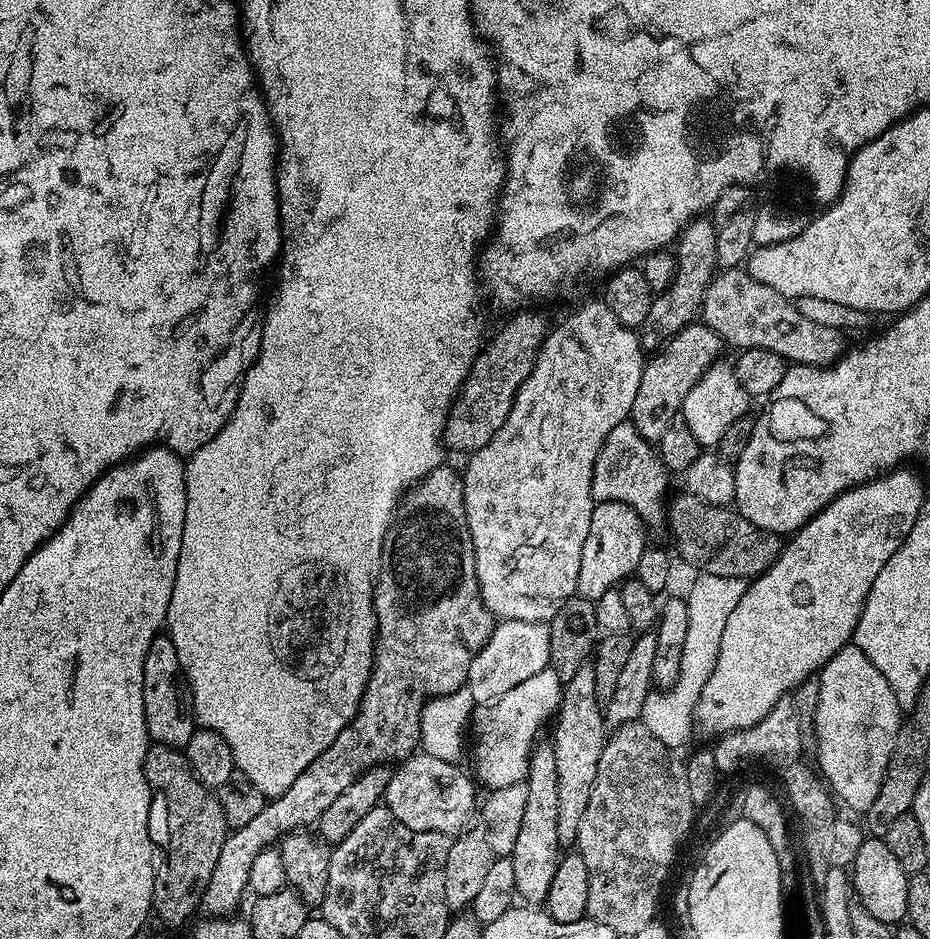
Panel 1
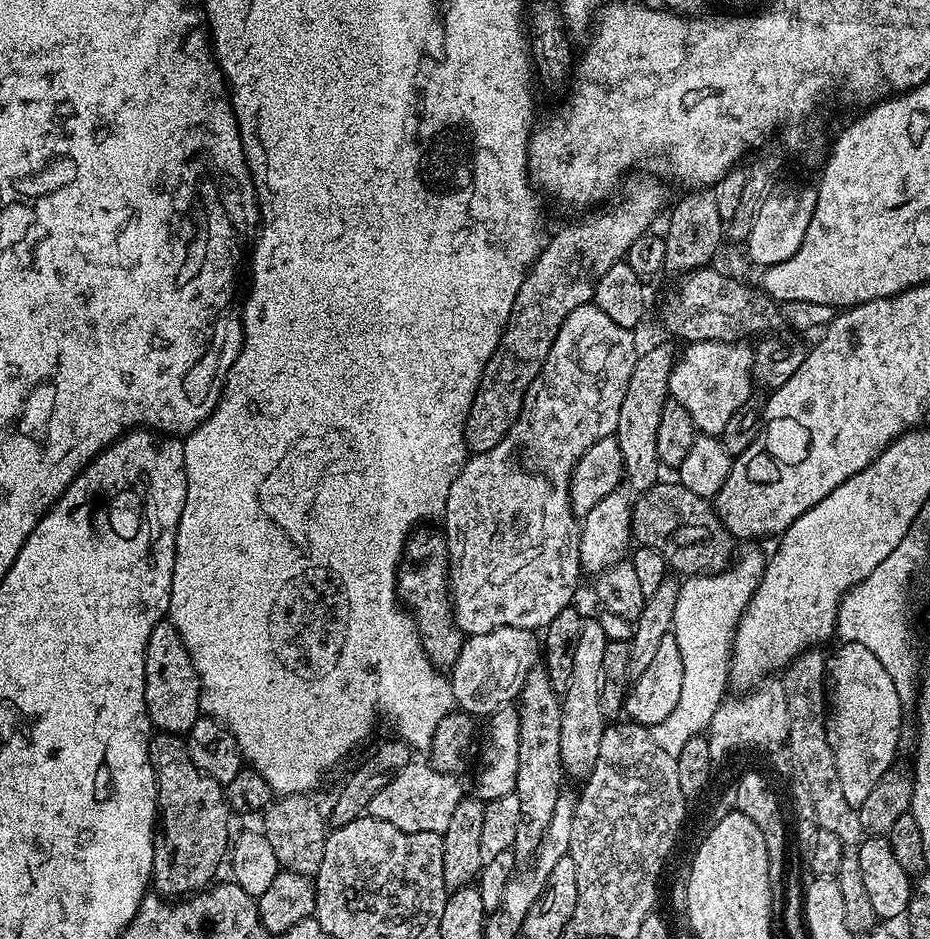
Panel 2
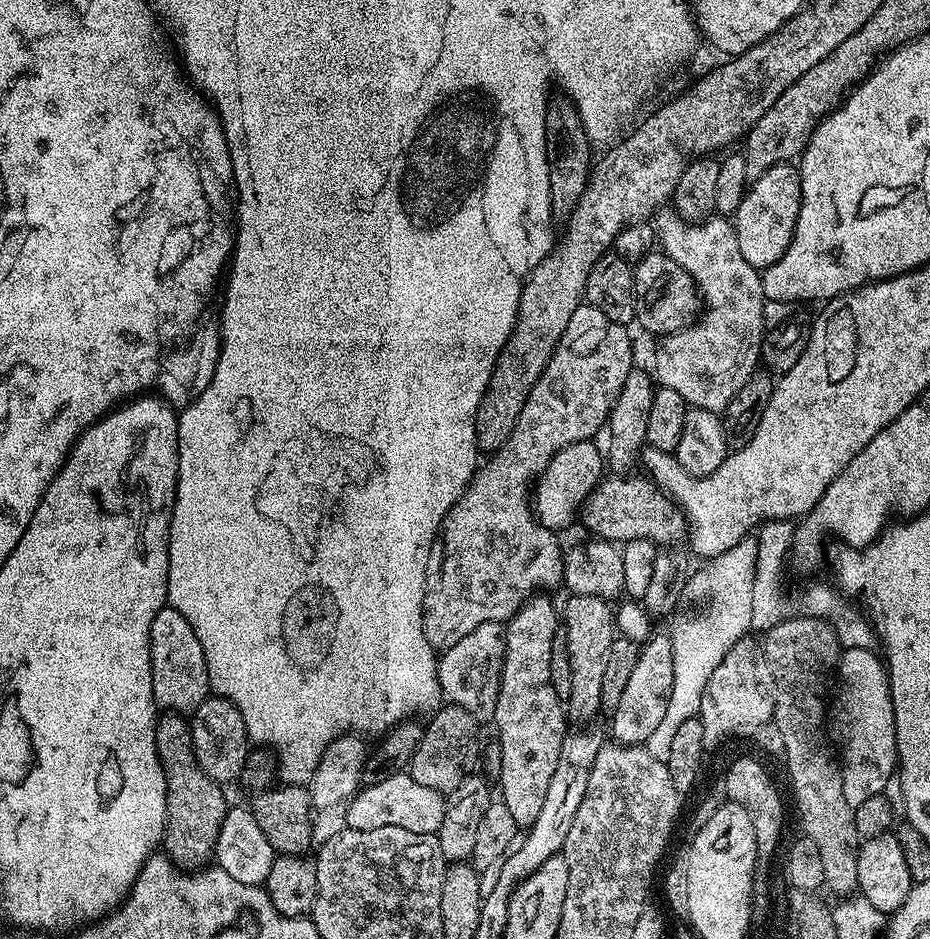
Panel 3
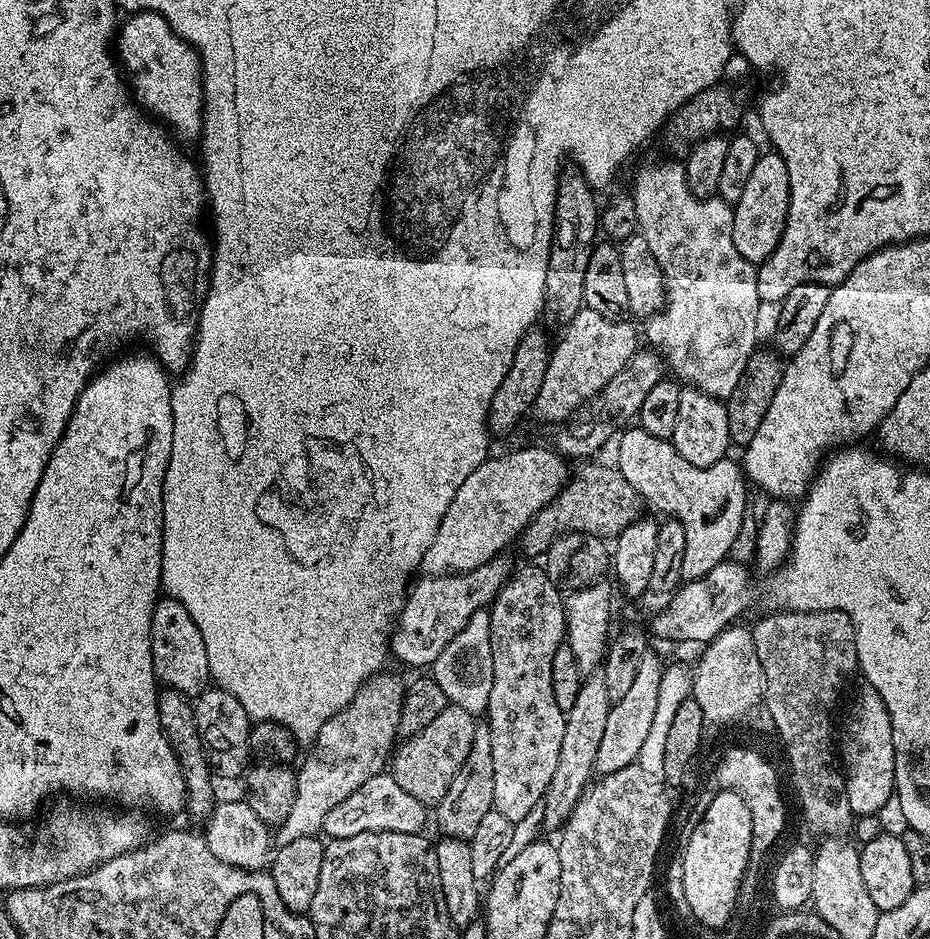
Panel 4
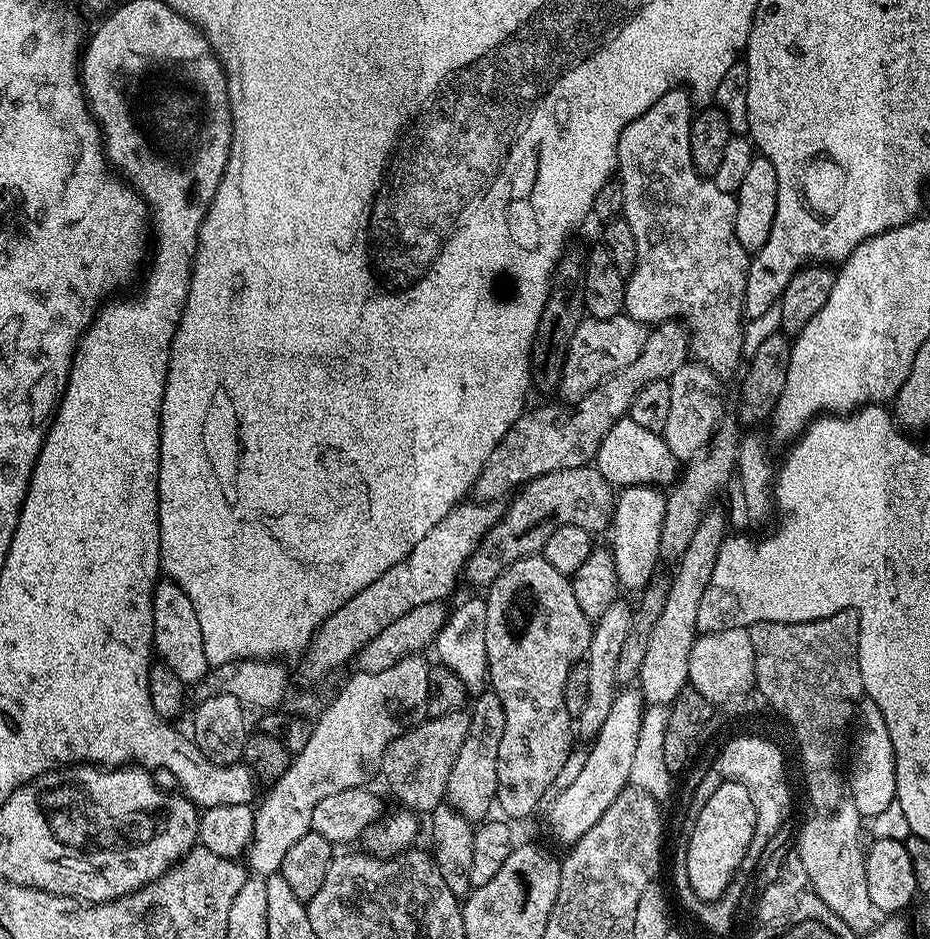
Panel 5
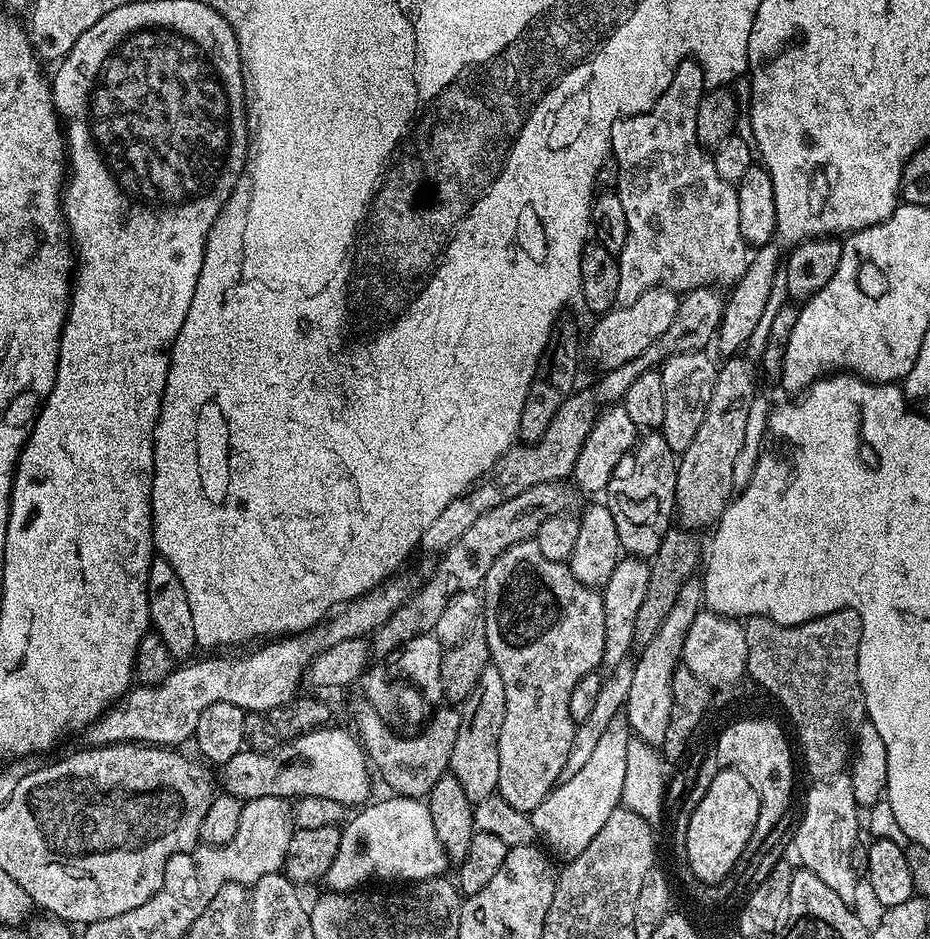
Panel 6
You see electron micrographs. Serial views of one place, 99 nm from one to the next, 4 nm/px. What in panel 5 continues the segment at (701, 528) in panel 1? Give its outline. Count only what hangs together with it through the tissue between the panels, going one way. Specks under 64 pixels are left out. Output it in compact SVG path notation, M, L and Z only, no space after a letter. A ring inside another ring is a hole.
M595 466L563 468L535 476L511 497L513 500L508 508L506 504L498 523L478 542L474 554L470 554L464 566L463 579L480 588L476 590L487 589L498 578L498 574L502 574L502 570L514 562L543 553L546 538L550 538L556 528L567 524L582 526L582 530L593 534L599 534L603 528L605 531L612 522L616 497L613 485L602 478Z

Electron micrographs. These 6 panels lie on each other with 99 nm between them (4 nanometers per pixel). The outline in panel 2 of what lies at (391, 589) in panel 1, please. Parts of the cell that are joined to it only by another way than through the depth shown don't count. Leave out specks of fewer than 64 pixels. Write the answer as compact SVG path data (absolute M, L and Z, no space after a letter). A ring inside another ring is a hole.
M439 531L411 533L404 549L402 563L396 573L396 591L400 603L410 613L420 631L420 644L428 659L441 670L451 669L458 658L466 636L452 615L450 599L450 557L447 539Z

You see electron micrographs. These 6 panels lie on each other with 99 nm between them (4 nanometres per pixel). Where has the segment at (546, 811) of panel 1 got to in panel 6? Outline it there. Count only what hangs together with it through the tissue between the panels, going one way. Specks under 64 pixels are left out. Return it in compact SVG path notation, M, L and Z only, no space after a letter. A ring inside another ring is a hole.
M535 539L523 540L510 550L506 550L490 566L482 585L482 623L486 630L486 642L488 643L488 655L491 667L502 674L502 686L506 686L506 718L502 718L502 734L498 734L498 795L503 800L510 802L514 810L531 814L537 806L560 784L562 768L566 764L566 758L570 755L570 748L574 743L577 725L570 718L570 698L574 690L579 686L580 680L586 678L586 674L597 671L602 665L602 654L606 646L606 610L604 609L604 597L595 588L588 588L568 569L567 563L551 560L538 550Z

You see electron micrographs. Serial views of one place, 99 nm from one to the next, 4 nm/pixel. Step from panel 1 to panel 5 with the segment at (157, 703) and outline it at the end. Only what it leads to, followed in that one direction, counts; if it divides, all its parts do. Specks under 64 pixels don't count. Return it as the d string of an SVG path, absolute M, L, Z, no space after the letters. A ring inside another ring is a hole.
M167 578L157 579L152 589L152 613L154 614L154 634L152 646L159 663L170 666L174 674L185 686L192 686L195 680L203 678L210 672L206 658L206 646L202 646L202 626L198 622L198 614L194 614L194 606L190 598L186 598L186 590Z

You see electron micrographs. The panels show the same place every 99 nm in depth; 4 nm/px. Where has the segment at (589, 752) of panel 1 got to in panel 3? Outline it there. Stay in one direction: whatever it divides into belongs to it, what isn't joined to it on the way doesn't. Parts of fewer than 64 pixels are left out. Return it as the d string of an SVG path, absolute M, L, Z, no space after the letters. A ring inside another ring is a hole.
M569 595L568 601L562 604L562 634L566 638L566 650L570 662L570 698L566 701L566 716L569 721L584 726L598 716L600 699L602 698L602 677L606 666L606 654L610 654L610 646L614 639L614 608L611 603L593 596Z

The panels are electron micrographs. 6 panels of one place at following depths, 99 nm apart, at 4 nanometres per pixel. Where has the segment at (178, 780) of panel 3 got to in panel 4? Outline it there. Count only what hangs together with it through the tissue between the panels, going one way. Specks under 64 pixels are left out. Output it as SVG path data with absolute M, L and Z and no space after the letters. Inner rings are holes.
M164 688L156 697L158 706L158 722L164 728L166 738L178 758L178 766L184 775L186 782L186 805L187 815L192 815L199 822L207 821L212 815L213 808L218 803L216 788L212 785L214 773L208 767L208 759L202 746L202 738L198 734L198 722L196 721L196 709L193 701L173 688Z

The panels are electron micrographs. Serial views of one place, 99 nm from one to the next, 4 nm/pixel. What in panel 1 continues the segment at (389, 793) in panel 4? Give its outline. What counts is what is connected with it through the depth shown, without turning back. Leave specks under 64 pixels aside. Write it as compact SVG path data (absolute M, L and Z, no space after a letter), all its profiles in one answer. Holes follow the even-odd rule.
M421 751L409 756L393 771L390 786L384 791L383 803L398 822L410 830L456 834L467 825L464 823L471 818L472 807L478 804L477 785L469 773L468 776L460 766Z

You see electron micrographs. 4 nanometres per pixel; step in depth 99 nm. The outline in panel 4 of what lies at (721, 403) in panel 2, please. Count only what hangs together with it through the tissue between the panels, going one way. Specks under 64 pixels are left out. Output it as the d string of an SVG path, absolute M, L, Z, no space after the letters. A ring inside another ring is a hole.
M664 160L661 164L656 164L653 168L648 168L645 172L640 172L636 176L636 185L630 188L634 206L637 208L637 229L638 234L646 242L646 246L650 250L650 254L654 254L654 258L658 262L658 266L664 272L664 306L659 312L655 312L653 316L649 316L642 328L642 336L644 336L651 344L655 351L660 353L661 360L664 361L667 371L681 385L697 388L706 394L710 394L714 398L727 401L730 394L734 394L734 386L738 386L738 378L742 378L742 370L746 370L746 362L750 362L752 353L757 351L758 341L754 334L754 325L756 324L758 315L758 306L762 303L758 298L758 278L756 277L757 265L748 261L749 257L745 253L738 250L738 246L734 246L734 218L732 217L733 205L728 204L725 200L720 199L719 195L715 196L695 196L690 190L686 182L686 174L684 173L683 163L672 160Z

